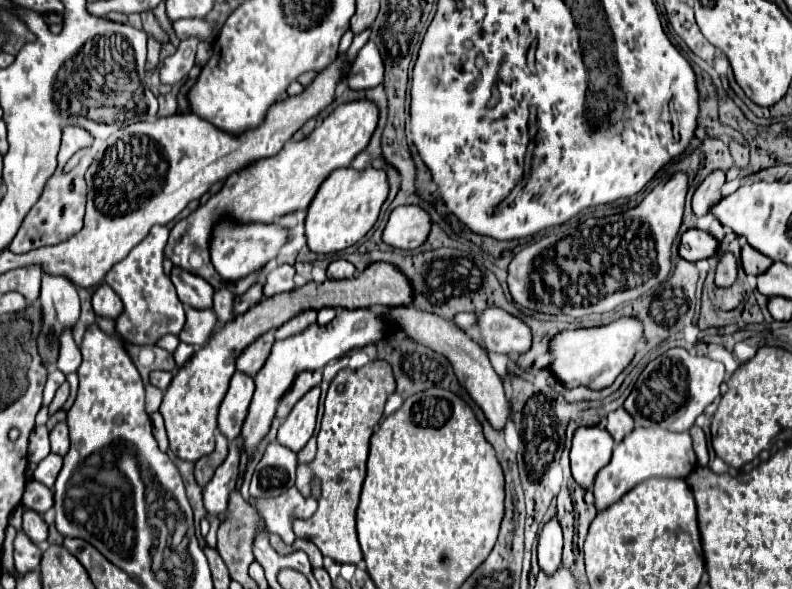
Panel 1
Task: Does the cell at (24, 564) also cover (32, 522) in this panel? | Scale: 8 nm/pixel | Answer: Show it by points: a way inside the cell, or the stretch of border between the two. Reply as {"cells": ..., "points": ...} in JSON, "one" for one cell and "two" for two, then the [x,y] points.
{"cells":"two","points":[[23,531],[37,545]]}

